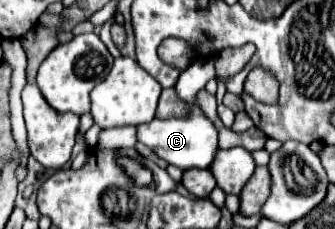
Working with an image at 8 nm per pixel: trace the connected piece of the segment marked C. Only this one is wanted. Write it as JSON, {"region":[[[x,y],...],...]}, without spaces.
{"region":[[[194,109],[192,115],[188,117],[170,117],[170,119],[154,119],[150,123],[144,123],[136,127],[136,139],[150,147],[160,159],[164,159],[170,165],[184,169],[208,169],[216,149],[218,149],[218,133],[216,127],[208,121],[208,117],[200,111]]]}

